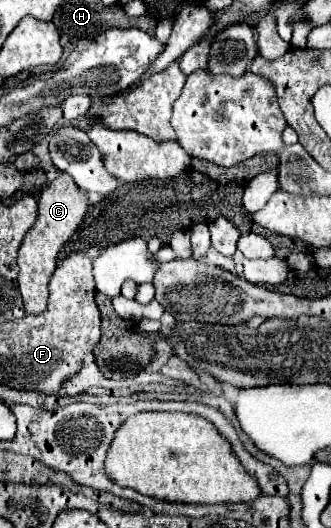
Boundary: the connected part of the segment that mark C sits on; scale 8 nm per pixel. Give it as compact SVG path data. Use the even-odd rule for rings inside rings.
M60 173L38 197L38 217L36 223L28 229L20 253L18 253L18 285L24 299L26 313L42 313L48 301L48 283L56 269L56 257L64 241L76 231L80 221L88 211L88 193L78 189L66 173Z

